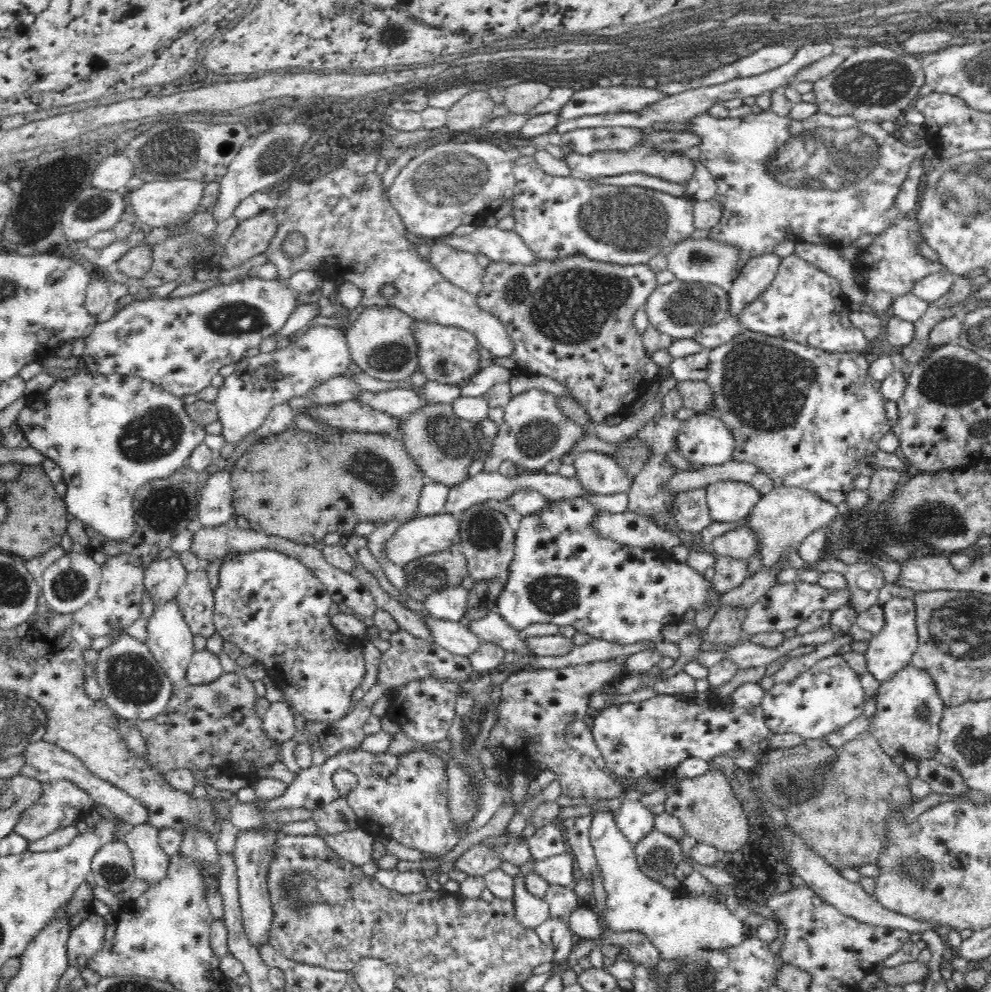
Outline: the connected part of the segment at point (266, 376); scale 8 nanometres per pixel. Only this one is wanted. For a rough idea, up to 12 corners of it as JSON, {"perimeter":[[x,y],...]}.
{"perimeter":[[345,331],[243,357],[215,405],[238,446],[276,404],[342,376]]}

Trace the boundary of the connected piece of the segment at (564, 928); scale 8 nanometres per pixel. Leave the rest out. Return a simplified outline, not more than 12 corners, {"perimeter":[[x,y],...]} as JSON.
{"perimeter":[[548,918],[535,931],[554,949],[553,968],[570,956],[567,919]]}

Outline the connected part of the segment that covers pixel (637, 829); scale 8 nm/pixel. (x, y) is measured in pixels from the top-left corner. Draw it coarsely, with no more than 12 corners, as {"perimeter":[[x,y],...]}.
{"perimeter":[[625,790],[614,813],[633,845],[655,829],[654,814],[638,790]]}

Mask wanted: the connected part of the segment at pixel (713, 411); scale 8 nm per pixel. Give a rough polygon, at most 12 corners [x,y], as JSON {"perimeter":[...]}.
{"perimeter":[[864,352],[709,354],[733,460],[837,505],[892,431]]}

